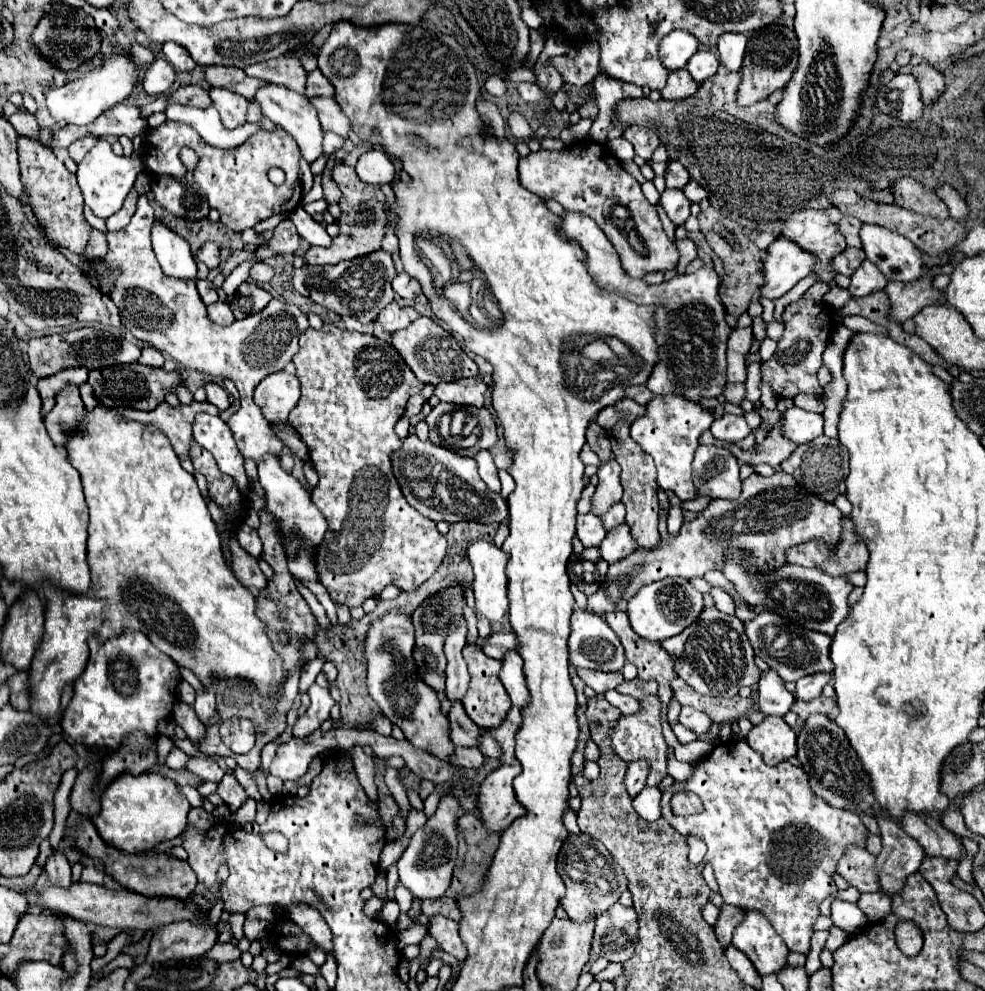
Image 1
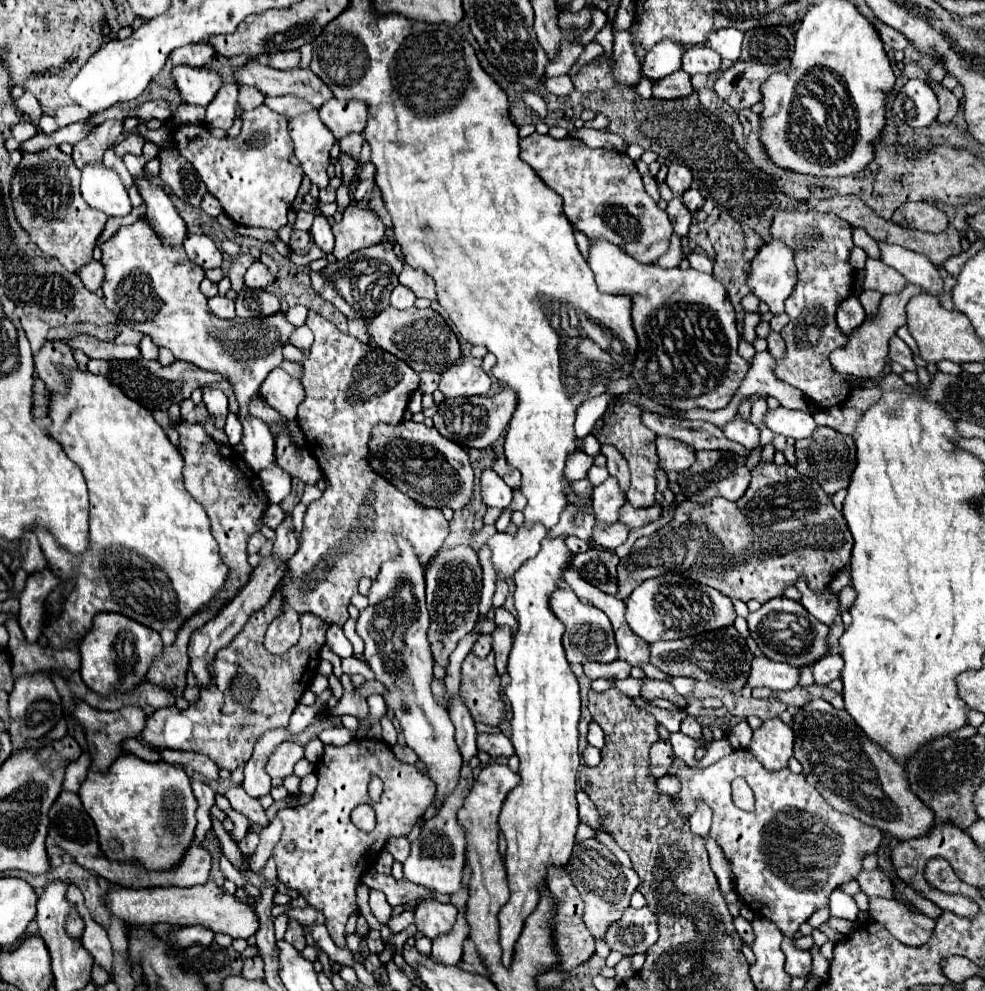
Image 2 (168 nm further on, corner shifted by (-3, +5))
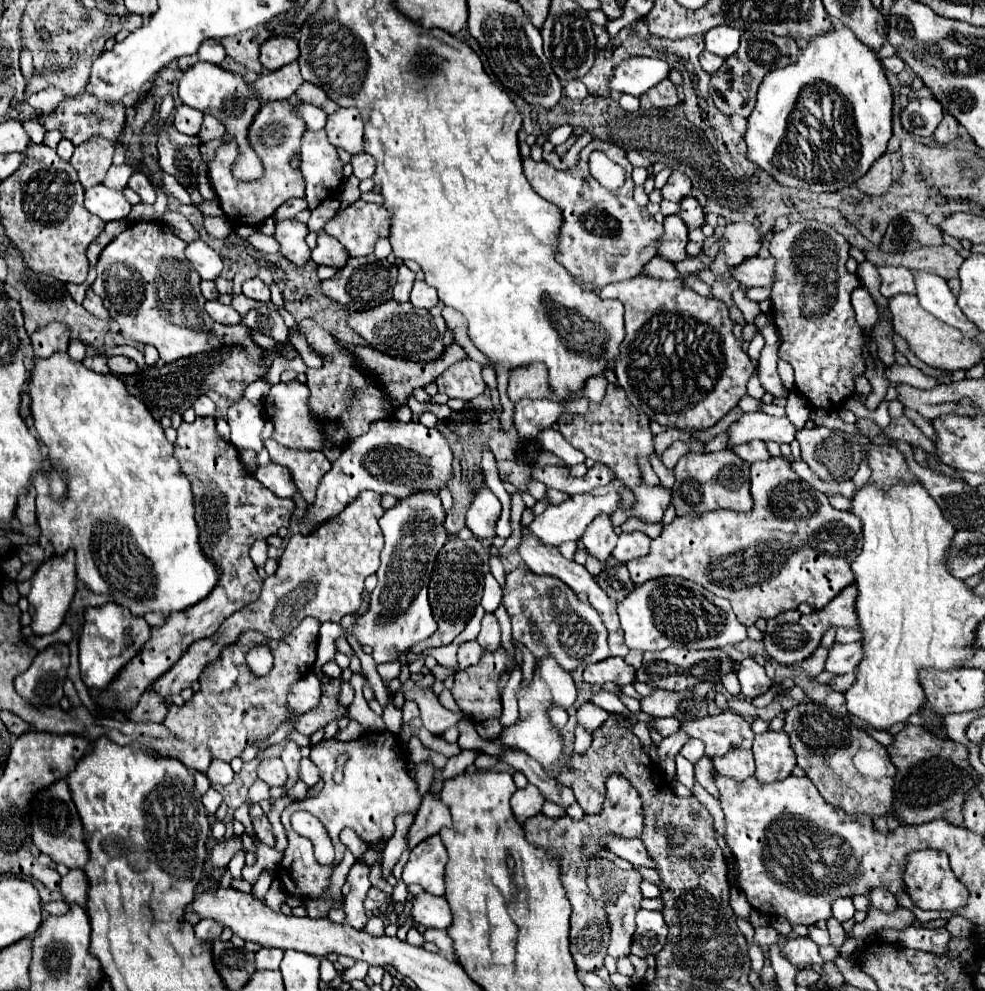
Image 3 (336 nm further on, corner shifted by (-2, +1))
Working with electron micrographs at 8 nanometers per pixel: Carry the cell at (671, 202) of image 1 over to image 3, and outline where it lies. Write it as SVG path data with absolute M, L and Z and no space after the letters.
M670 215L664 219L664 233L658 243L658 257L670 259L670 263L678 263L686 259L686 243L688 229L678 215Z

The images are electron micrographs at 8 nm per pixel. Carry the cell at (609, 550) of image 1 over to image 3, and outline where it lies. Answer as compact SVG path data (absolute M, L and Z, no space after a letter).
M640 483L634 489L634 495L636 495L634 515L646 523L660 523L666 507L672 501L672 491L662 485L650 487L646 483Z

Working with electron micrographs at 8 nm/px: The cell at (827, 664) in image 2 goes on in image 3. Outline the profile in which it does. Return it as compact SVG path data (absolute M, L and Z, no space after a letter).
M862 641L846 643L846 645L832 645L826 659L826 671L844 675L858 667L858 659L862 659Z

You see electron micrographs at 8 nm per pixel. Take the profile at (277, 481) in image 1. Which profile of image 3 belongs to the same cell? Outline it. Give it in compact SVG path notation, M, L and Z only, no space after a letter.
M238 399L228 407L226 421L232 429L230 441L240 453L246 449L260 451L264 447L260 439L260 431L266 423L262 405L254 405L248 399Z

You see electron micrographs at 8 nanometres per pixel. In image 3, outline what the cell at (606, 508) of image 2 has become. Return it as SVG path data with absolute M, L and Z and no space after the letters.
M600 515L596 517L590 527L586 529L586 533L582 535L582 543L586 547L586 551L600 559L600 561L606 561L612 553L612 549L616 547L616 533L614 533L614 527L612 527L612 521L608 515Z

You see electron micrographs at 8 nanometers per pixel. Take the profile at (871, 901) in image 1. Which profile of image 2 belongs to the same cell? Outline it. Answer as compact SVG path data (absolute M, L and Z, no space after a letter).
M869 897L869 917L887 927L887 931L905 945L923 945L929 941L935 921L921 911L899 903L897 899Z

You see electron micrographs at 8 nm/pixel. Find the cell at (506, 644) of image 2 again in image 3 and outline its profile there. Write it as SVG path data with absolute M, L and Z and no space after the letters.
M484 613L482 617L482 629L476 637L480 647L484 651L496 651L500 647L500 625L494 617L494 613Z

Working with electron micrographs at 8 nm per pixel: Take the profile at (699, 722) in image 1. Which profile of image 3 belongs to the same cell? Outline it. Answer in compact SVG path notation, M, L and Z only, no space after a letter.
M690 739L684 747L682 747L682 751L680 751L680 755L684 755L690 763L696 763L702 755L704 755L704 747L702 747L702 741L700 739Z

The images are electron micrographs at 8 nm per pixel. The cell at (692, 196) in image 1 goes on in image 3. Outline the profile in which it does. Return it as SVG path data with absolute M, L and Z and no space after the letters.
M688 195L686 199L680 201L680 213L678 215L686 223L688 229L698 229L704 225L704 211L692 195Z

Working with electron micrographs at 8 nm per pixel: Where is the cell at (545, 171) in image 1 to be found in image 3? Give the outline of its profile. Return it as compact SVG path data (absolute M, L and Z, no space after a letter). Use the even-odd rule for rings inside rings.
M594 139L590 145L582 149L578 165L568 171L554 171L554 167L544 161L524 159L524 173L534 191L546 201L554 203L564 217L558 233L556 259L558 263L562 263L562 267L566 267L566 271L570 271L570 275L574 275L574 279L578 279L578 285L588 291L636 277L642 271L642 267L656 255L658 239L664 233L664 227L654 221L646 207L640 207L634 201L632 169L634 167L628 161L624 149L598 139ZM594 149L606 153L614 163L626 169L626 183L622 189L608 191L592 179L588 171L588 157Z

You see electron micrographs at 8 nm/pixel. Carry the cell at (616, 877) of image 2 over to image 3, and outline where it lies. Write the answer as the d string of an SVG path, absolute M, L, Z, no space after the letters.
M596 859L588 867L590 895L608 913L608 921L610 921L610 929L612 929L608 953L614 959L630 955L630 943L632 943L632 935L634 935L634 927L636 927L634 917L636 917L636 911L640 911L640 901L644 899L644 895L640 891L640 883L642 883L642 875L638 871L634 871L634 869L632 871L622 871L606 859Z

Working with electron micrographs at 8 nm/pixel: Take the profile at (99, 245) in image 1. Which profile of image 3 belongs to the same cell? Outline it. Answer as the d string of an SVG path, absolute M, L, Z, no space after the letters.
M88 289L88 291L86 291L86 299L84 299L82 307L84 307L88 313L96 315L98 319L104 319L104 321L106 321L106 319L110 319L110 317L108 317L106 307L102 305L102 299L100 299L92 289Z

